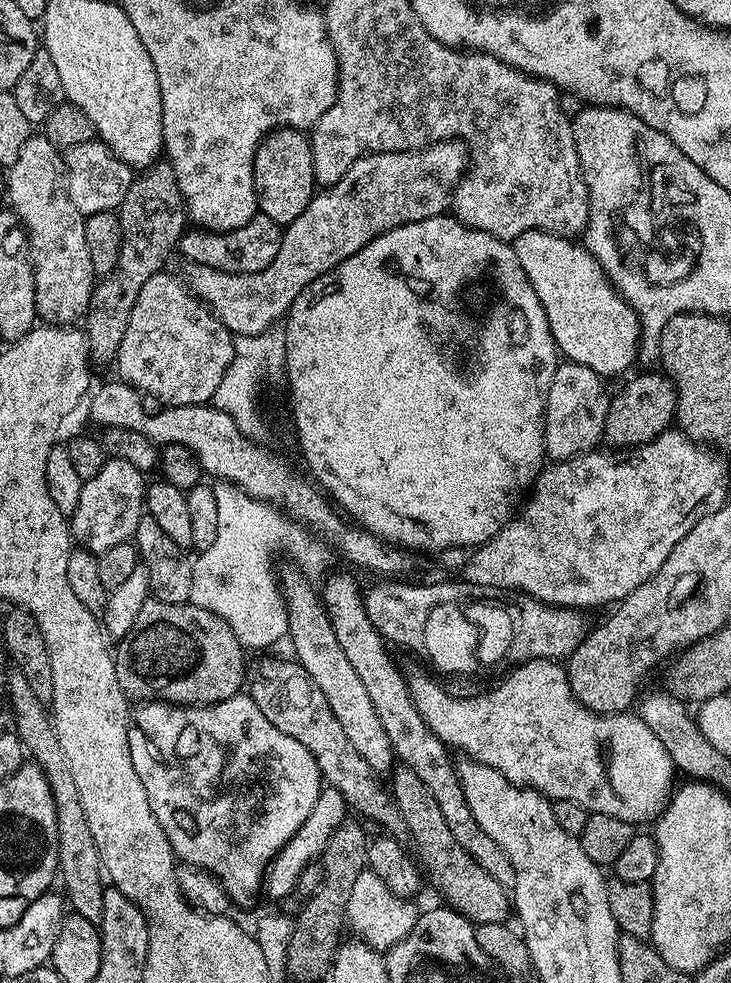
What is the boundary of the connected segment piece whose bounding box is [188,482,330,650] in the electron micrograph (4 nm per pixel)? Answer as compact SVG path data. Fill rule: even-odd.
M227 482L221 483L219 487L216 488L216 501L218 502L218 535L215 536L214 542L210 547L203 549L203 551L196 556L200 562L200 568L192 568L196 571L196 584L190 582L189 601L202 610L210 610L214 614L218 614L226 623L229 622L229 620L232 620L230 630L234 630L234 634L240 632L238 642L241 644L242 641L248 640L245 649L256 650L257 648L268 648L271 644L278 643L280 639L283 641L288 634L288 611L284 608L284 597L280 594L278 576L274 571L274 568L272 572L272 552L285 552L285 554L292 559L289 561L291 561L295 567L299 568L301 572L307 574L309 577L316 578L316 575L318 575L328 564L328 552L330 553L329 545L325 543L323 539L313 535L309 529L297 524L295 520L288 519L279 508L269 504L268 501L256 500L253 496L247 496L236 484L229 484Z

